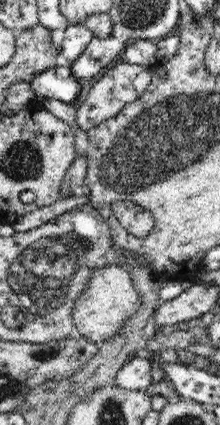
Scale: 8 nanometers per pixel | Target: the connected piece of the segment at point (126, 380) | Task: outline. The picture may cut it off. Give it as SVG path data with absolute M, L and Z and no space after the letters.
M131 357L116 373L114 383L128 390L145 390L151 383L152 358Z

